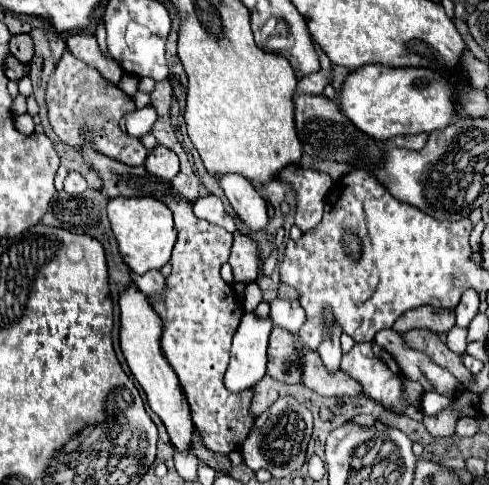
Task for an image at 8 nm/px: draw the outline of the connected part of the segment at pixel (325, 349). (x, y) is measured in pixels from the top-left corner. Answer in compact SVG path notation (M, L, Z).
M335 328L333 330L333 334L331 334L331 338L327 338L325 342L321 342L321 346L319 346L319 356L321 356L321 360L323 360L323 364L325 364L325 368L327 368L327 372L331 372L331 374L335 374L335 372L339 372L339 366L341 366L341 344L339 344L339 336L341 336L341 332L339 332L339 328Z

